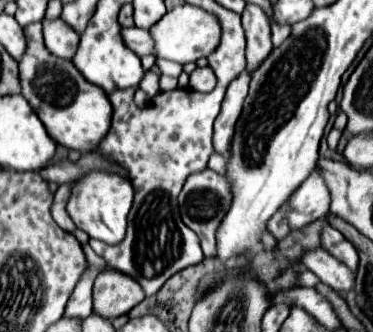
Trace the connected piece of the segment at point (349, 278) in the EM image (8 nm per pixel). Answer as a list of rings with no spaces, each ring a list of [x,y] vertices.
[[[324,249],[308,251],[302,257],[302,263],[306,269],[310,269],[322,283],[330,285],[334,291],[352,291],[354,289],[354,277],[356,273],[350,271],[346,265],[342,265],[338,259],[328,255]]]

